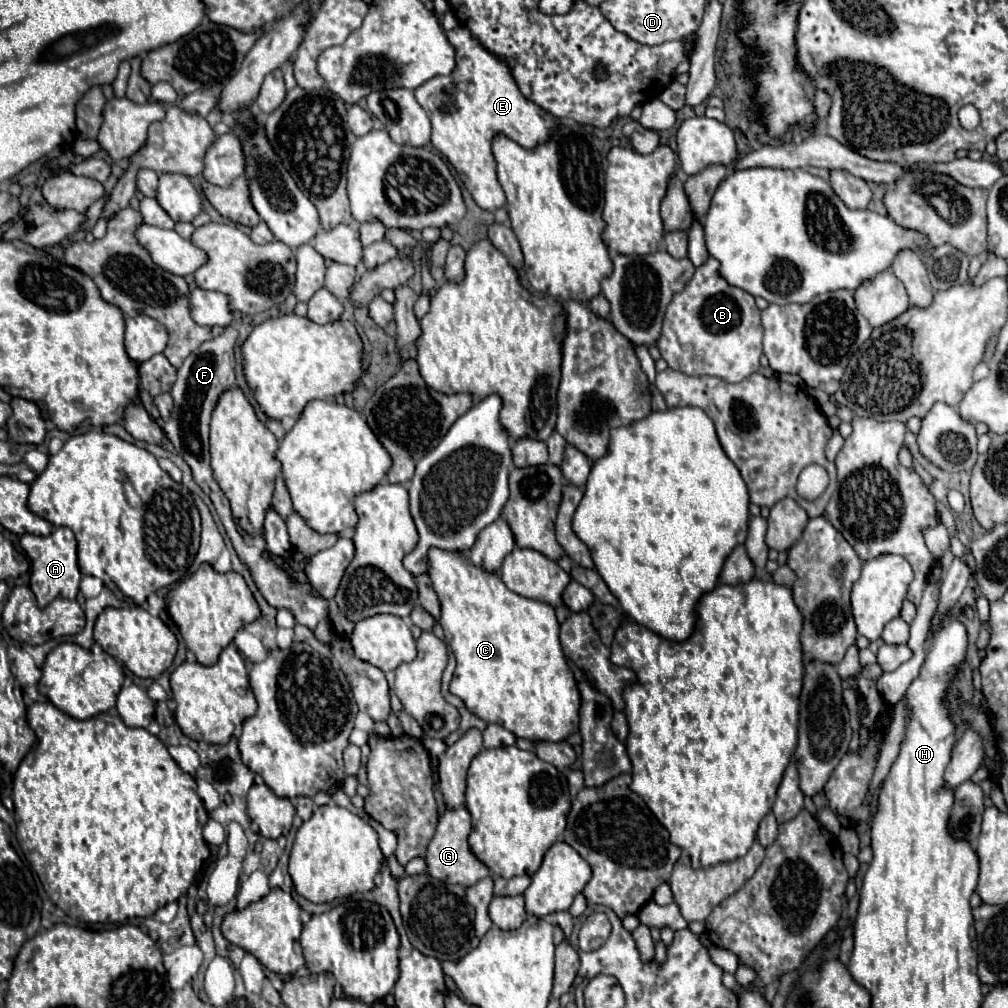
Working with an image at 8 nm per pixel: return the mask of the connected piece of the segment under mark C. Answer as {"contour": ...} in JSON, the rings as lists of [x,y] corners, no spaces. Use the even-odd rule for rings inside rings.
{"contour":[[[440,548],[428,550],[428,576],[432,588],[438,594],[446,642],[456,656],[456,670],[450,682],[450,692],[460,696],[470,712],[486,722],[494,722],[514,732],[518,738],[536,740],[566,740],[578,730],[580,692],[574,682],[574,674],[564,658],[558,620],[554,608],[540,600],[524,598],[506,588],[500,574],[486,572],[474,566],[464,552],[448,552]]]}

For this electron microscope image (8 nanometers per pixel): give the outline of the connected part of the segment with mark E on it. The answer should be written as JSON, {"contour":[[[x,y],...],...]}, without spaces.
{"contour":[[[448,30],[448,42],[456,50],[456,68],[448,76],[434,76],[414,90],[418,104],[432,122],[432,146],[442,152],[460,174],[460,180],[480,208],[490,212],[504,206],[506,198],[496,178],[496,164],[490,152],[494,132],[506,132],[524,148],[534,148],[546,140],[554,116],[526,100],[518,90],[508,64],[490,54],[468,30]]]}

